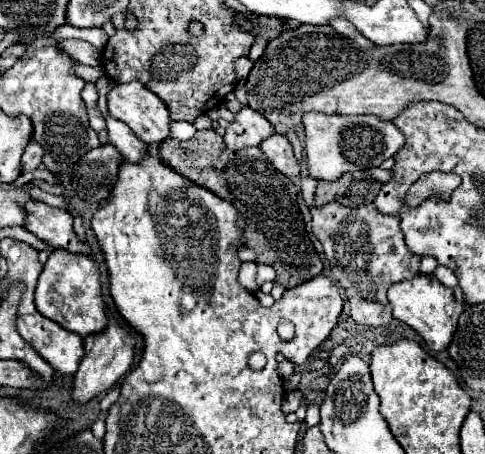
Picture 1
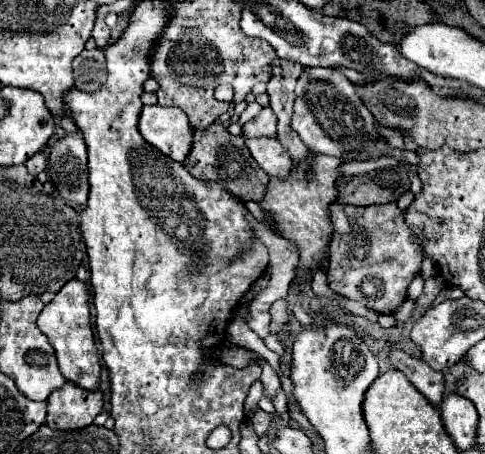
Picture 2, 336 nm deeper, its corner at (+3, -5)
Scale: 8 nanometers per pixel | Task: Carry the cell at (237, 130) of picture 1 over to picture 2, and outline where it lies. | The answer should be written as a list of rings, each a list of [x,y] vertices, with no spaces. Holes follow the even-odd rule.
[[[265,107],[255,119],[243,125],[243,137],[253,139],[253,137],[275,137],[275,115],[271,107]]]

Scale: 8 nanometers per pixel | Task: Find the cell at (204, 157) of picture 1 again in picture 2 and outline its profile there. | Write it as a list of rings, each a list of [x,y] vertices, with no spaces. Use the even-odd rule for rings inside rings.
[[[213,123],[207,129],[195,129],[193,131],[193,145],[191,145],[191,151],[185,157],[183,165],[193,177],[197,177],[201,181],[219,183],[221,189],[229,191],[233,197],[241,199],[243,203],[247,203],[247,201],[261,203],[267,193],[267,187],[269,187],[269,177],[255,163],[255,159],[249,155],[245,139],[233,137],[223,125]]]

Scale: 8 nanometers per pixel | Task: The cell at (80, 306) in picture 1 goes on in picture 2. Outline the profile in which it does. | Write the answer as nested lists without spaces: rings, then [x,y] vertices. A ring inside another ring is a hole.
[[[71,279],[61,287],[51,303],[47,303],[37,319],[37,327],[47,335],[51,347],[55,349],[61,373],[79,383],[83,389],[97,389],[99,381],[99,349],[93,339],[91,329],[91,313],[89,313],[89,289],[83,281]]]

